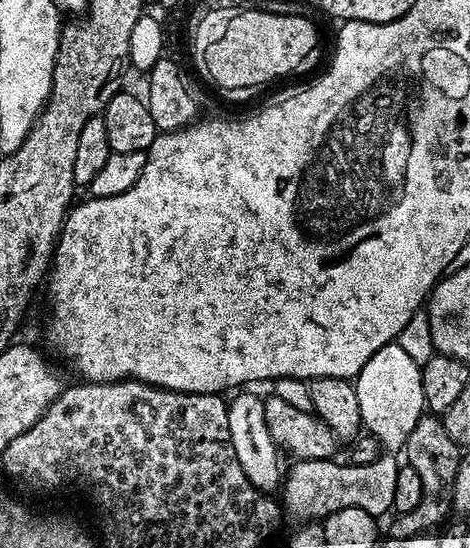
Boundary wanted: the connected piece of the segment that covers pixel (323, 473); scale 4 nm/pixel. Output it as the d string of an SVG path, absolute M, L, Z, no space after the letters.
M382 454L369 464L336 463L335 459L295 461L291 465L293 468L289 472L287 469L286 475L282 480L282 493L284 492L284 500L282 499L283 511L287 515L289 512L296 519L296 522L320 522L330 514L334 514L338 510L346 510L347 508L366 510L366 514L377 518L383 517L383 512L391 513L393 511L394 485L398 479L398 460L388 456L388 454Z

